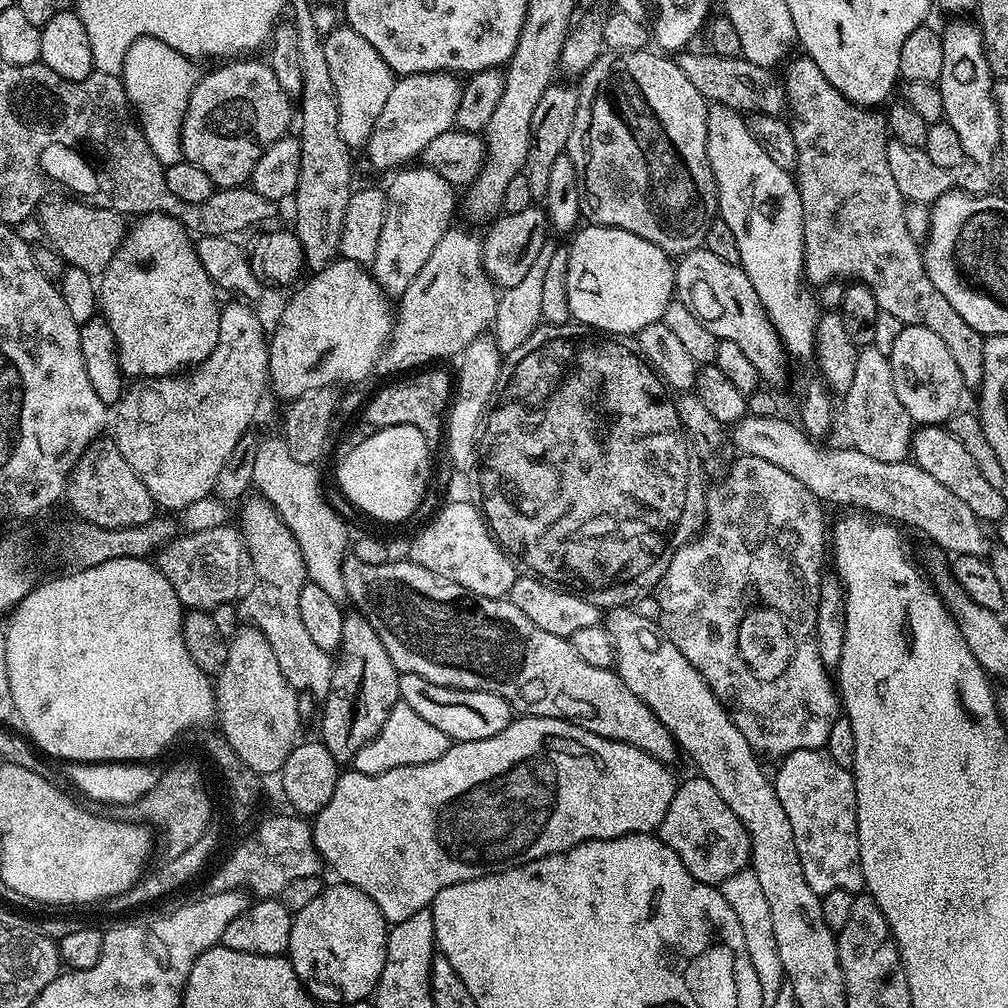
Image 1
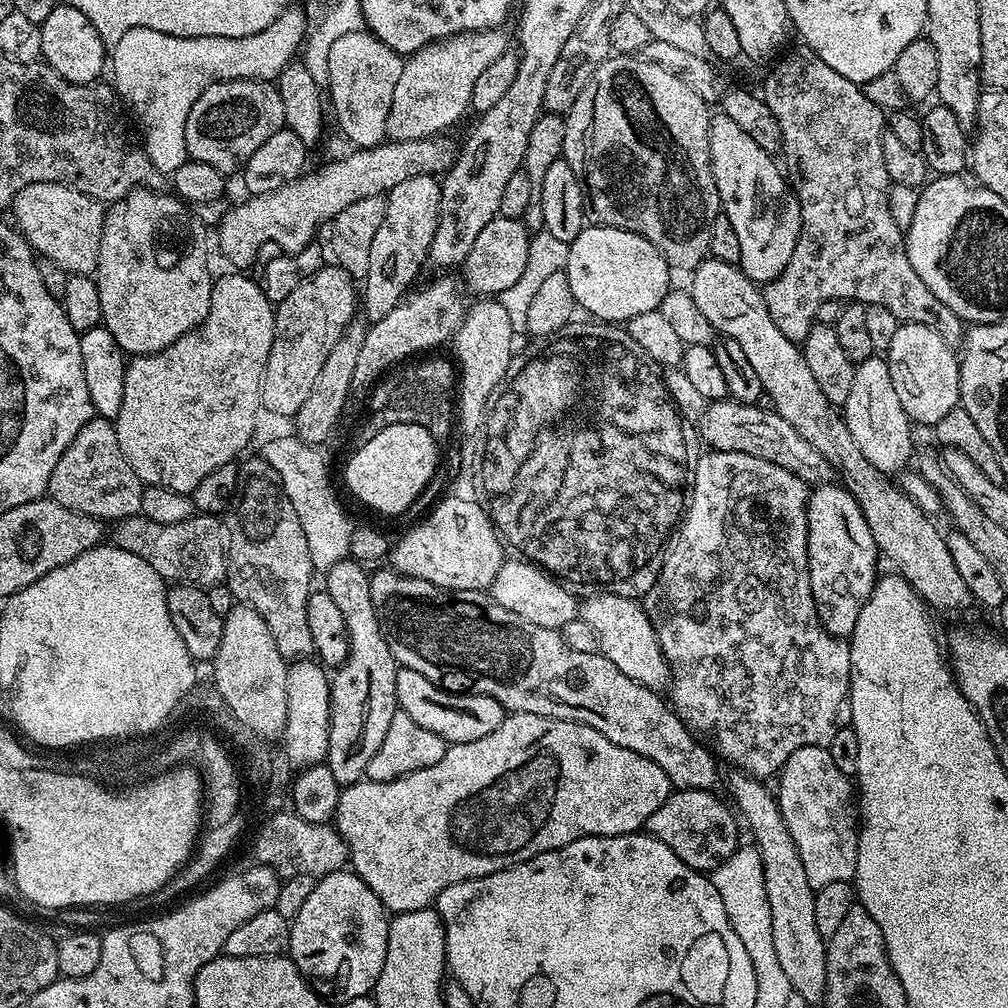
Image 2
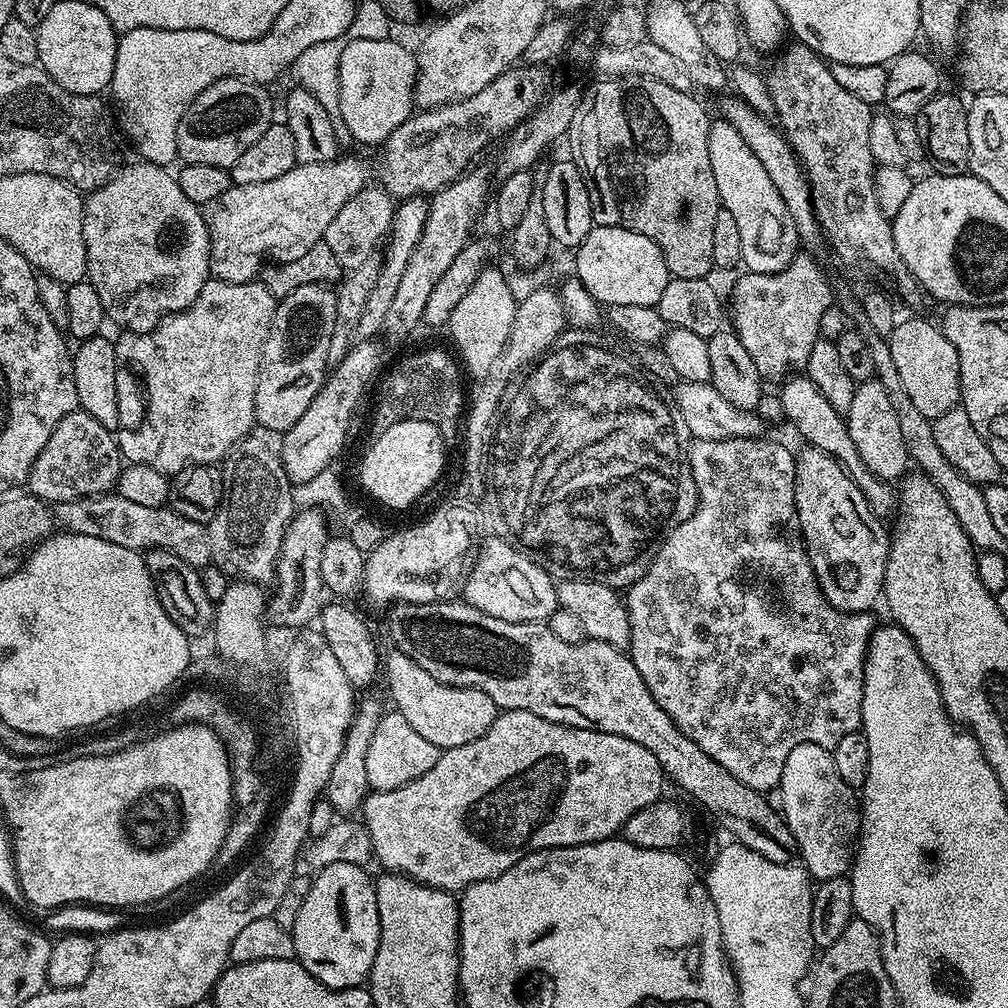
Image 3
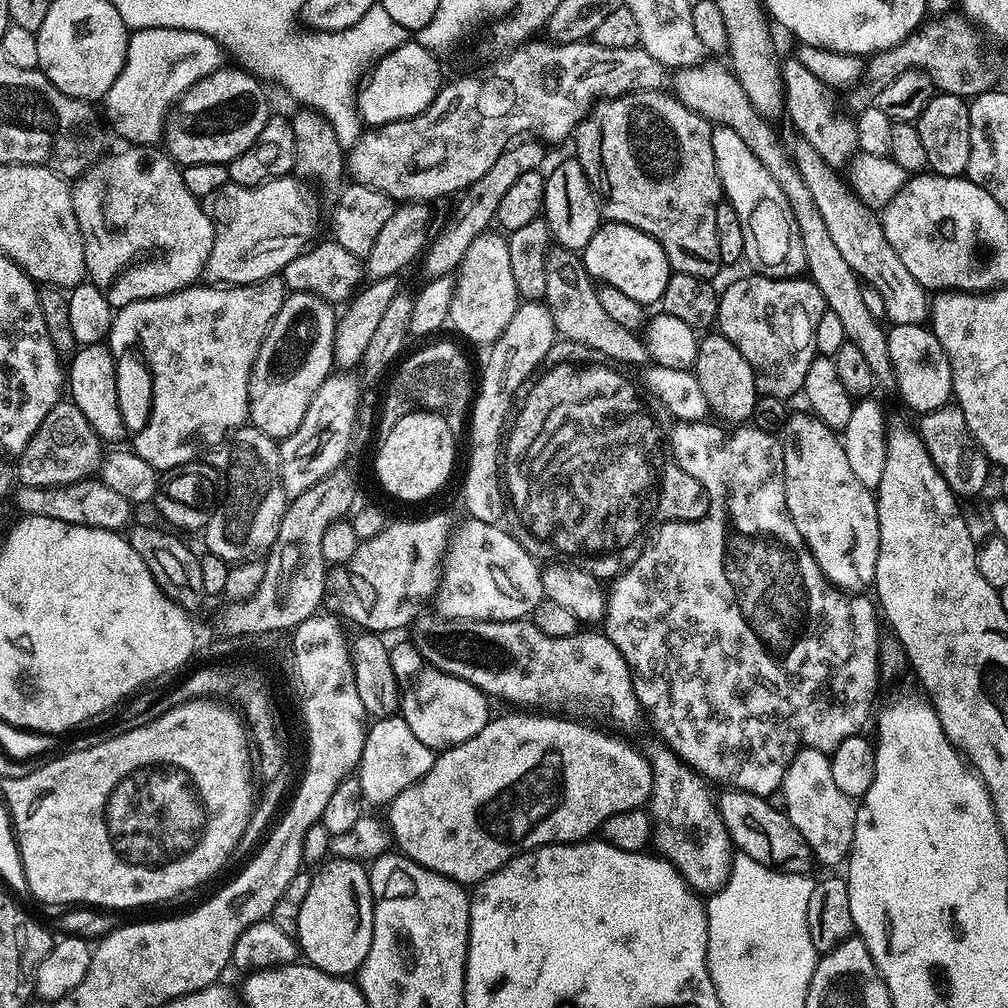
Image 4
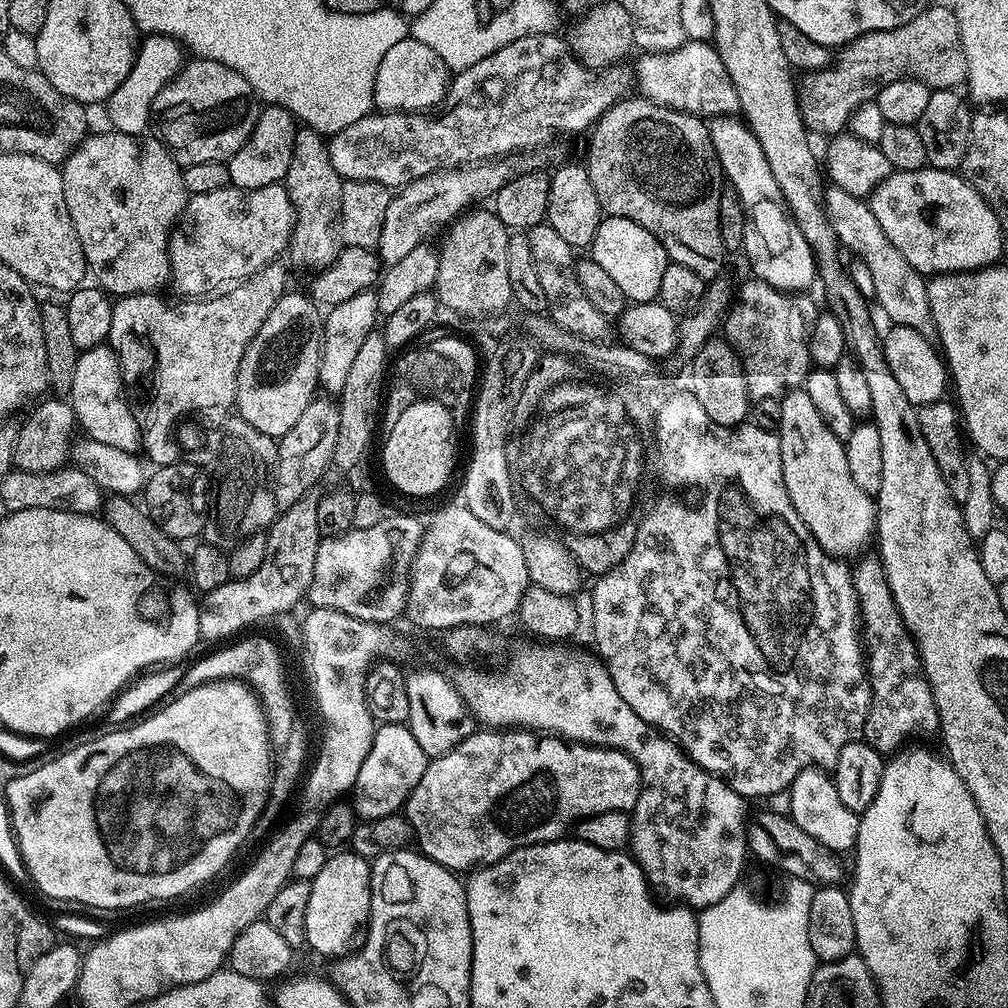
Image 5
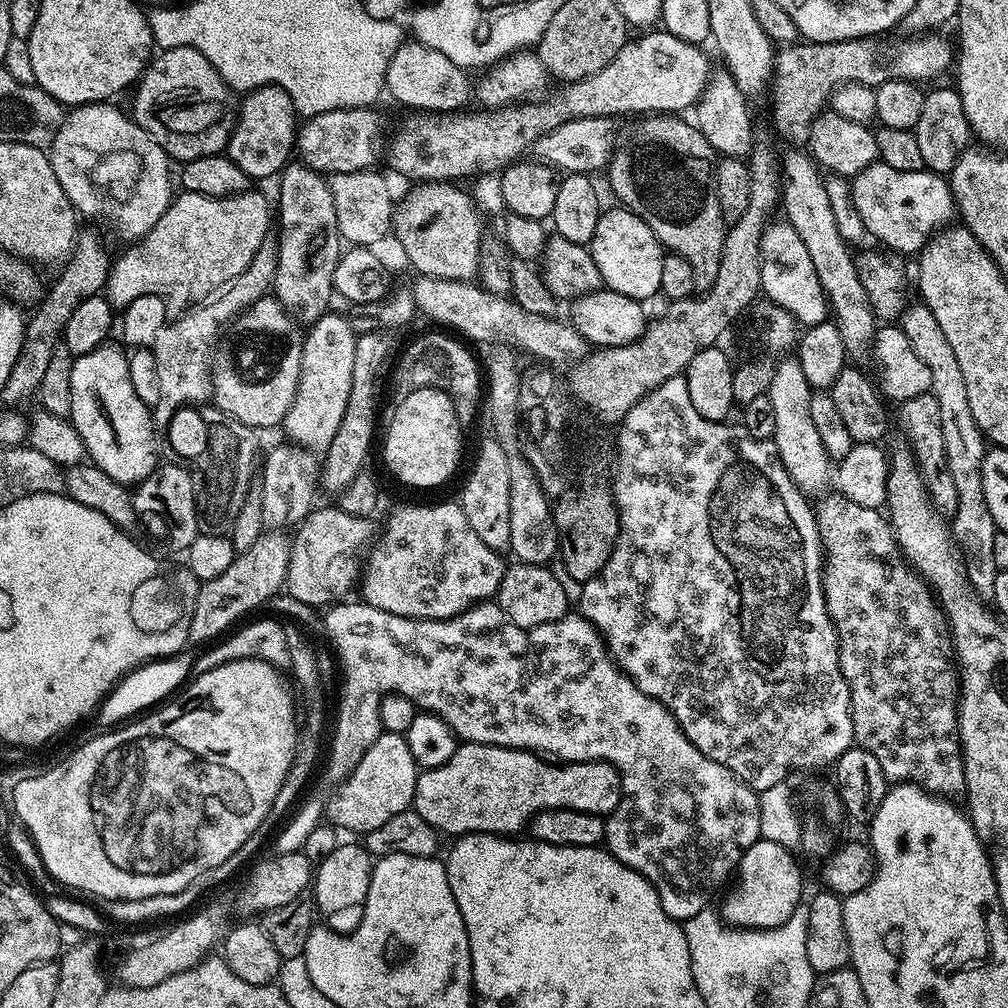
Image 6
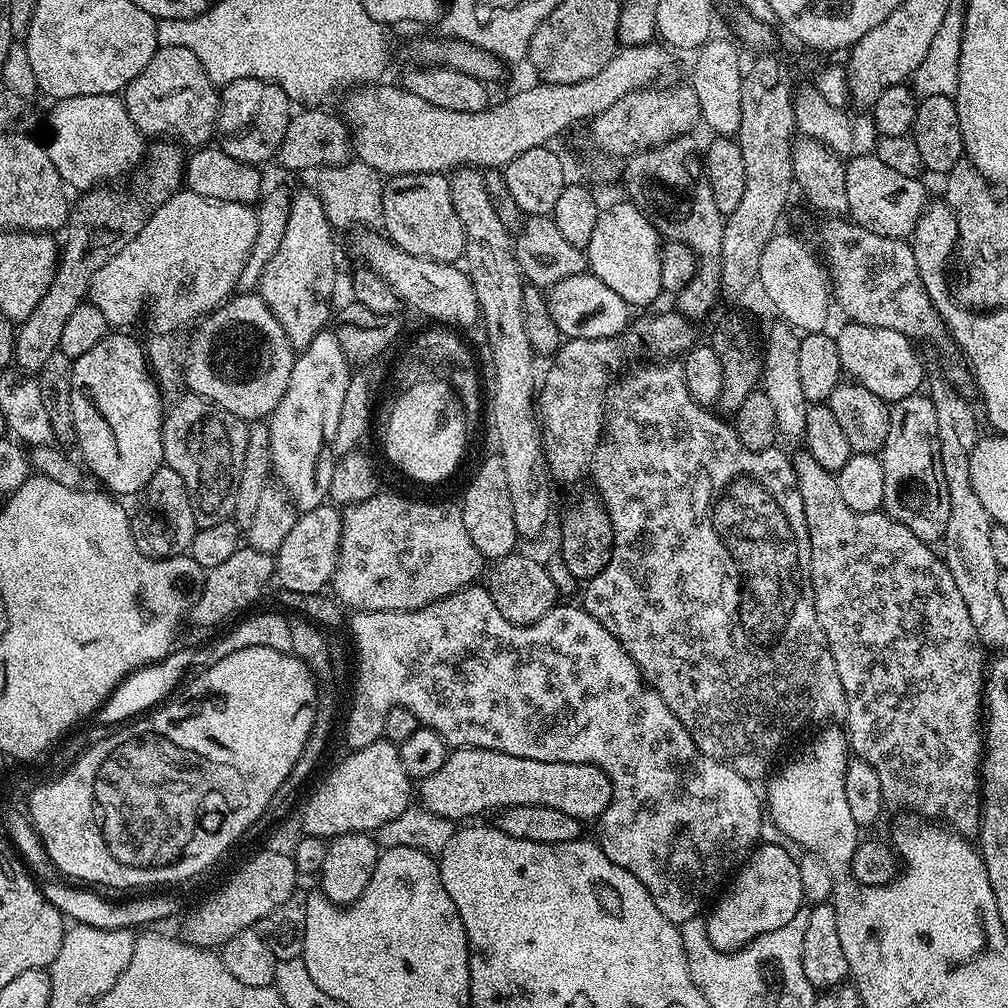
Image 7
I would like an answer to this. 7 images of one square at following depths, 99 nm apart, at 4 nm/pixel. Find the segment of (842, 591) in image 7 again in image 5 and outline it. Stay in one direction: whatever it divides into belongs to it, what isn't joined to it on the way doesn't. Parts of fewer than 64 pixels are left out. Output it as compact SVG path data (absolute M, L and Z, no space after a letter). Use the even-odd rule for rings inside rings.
M875 555L868 556L861 562L857 568L851 569L852 573L852 586L856 591L856 606L858 609L858 620L862 625L862 652L866 657L866 675L868 678L868 685L872 688L872 701L868 707L868 717L864 723L864 735L863 739L868 743L875 752L881 754L892 754L897 750L903 749L915 736L936 736L940 731L940 719L938 718L938 710L936 709L936 703L932 697L932 691L928 685L928 679L924 677L924 670L920 662L920 653L916 650L916 642L912 639L912 635L908 632L904 626L904 620L900 616L898 606L894 602L894 598L890 594L890 586L886 582L886 574L884 573L884 563L879 560Z

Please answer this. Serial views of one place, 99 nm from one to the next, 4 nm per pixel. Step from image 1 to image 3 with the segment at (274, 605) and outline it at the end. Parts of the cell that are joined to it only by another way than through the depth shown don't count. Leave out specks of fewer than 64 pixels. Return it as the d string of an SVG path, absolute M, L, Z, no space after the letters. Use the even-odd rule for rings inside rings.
M249 434L239 440L228 453L222 464L224 473L224 499L221 500L214 518L208 521L211 563L218 565L229 577L237 580L253 580L258 585L268 586L276 575L276 559L280 557L288 523L294 515L293 481L288 479L280 453L256 434Z

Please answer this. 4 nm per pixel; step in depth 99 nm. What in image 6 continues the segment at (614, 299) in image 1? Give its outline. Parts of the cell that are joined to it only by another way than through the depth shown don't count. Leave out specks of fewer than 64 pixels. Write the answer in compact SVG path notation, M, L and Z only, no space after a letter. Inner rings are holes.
M623 206L601 211L598 226L594 226L594 238L590 251L598 274L602 274L605 289L622 294L631 300L648 302L659 293L662 282L662 262L666 249L657 229L646 226L642 218Z

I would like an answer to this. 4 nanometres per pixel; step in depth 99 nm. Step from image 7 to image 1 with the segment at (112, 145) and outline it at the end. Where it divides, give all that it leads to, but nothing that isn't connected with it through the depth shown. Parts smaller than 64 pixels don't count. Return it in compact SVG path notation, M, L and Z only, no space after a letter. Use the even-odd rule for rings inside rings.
M149 212L133 224L99 277L98 308L114 330L125 377L180 374L202 363L214 350L222 300L216 297L216 284L206 274L193 237L183 224L161 212Z

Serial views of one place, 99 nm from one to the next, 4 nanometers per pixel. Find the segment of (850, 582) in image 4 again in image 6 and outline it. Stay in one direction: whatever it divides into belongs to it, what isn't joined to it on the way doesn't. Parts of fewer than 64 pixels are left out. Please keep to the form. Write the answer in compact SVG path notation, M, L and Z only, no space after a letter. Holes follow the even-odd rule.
M786 358L777 364L779 366L773 369L771 385L766 393L770 398L770 406L774 406L772 439L776 441L782 466L786 466L786 474L790 474L798 491L809 498L820 498L833 483L834 464L829 460L826 446L822 446L822 438L818 438L818 429L810 418L810 398L814 390L807 382L797 359Z

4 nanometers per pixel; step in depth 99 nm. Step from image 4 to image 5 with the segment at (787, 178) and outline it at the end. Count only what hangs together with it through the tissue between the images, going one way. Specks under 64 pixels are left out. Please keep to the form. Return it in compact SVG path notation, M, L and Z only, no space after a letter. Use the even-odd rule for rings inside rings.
M686 42L672 52L644 52L636 60L634 84L640 87L639 95L654 104L688 112L701 118L730 116L740 112L734 82L724 65L724 57L712 44Z

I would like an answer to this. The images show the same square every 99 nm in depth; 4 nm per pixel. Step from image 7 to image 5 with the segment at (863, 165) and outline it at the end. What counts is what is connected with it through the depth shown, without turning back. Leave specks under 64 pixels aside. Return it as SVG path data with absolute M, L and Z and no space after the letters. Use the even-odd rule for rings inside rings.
M926 167L909 172L892 171L885 180L867 197L867 204L882 226L883 233L890 238L895 249L906 258L914 270L931 278L941 272L968 272L997 263L1000 251L1005 251L1002 242L1000 219L992 208L968 185L963 175L955 171Z

